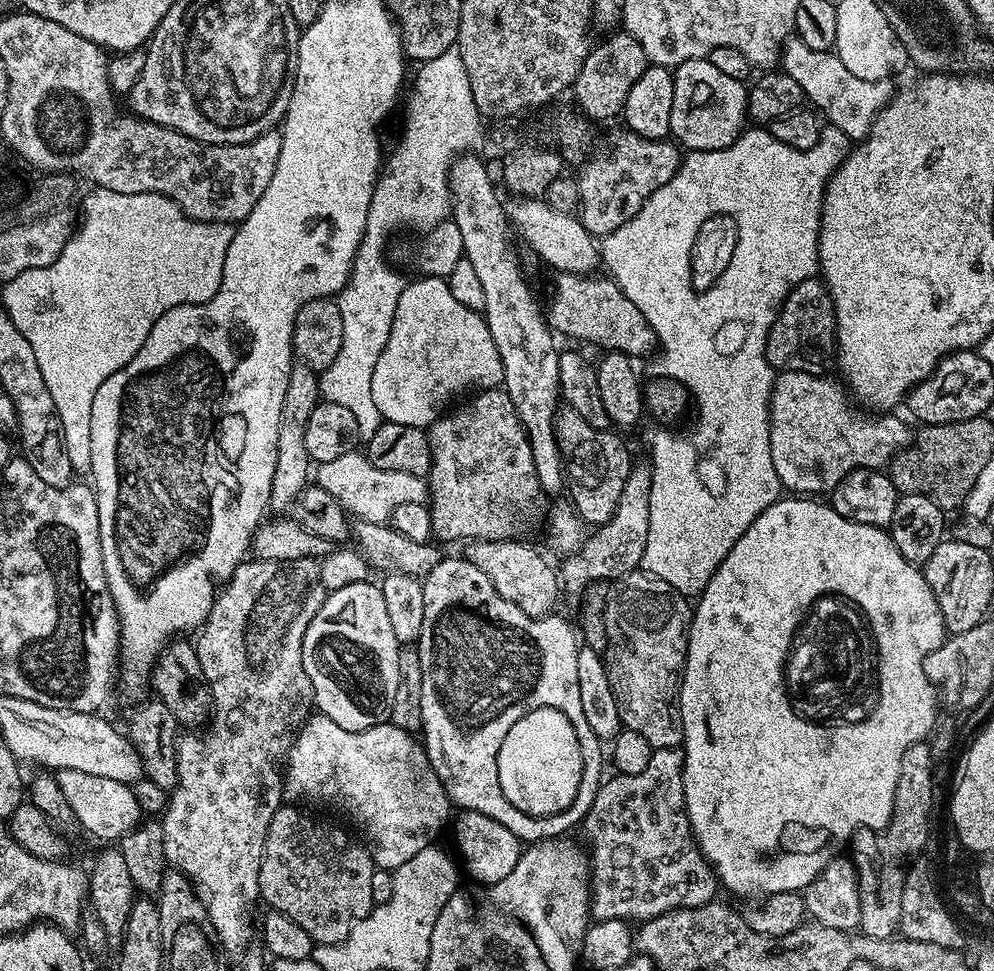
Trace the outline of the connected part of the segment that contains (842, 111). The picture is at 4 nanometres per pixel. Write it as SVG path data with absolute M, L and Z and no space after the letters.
M799 38L787 41L782 53L782 71L790 74L790 78L794 78L798 86L802 86L805 101L831 127L842 130L849 142L862 142L867 138L880 111L892 101L894 95L892 80L866 82L866 78L850 74L850 70L846 70L846 66L842 66L842 62L836 57L835 51L810 50L810 46L806 46L806 42Z

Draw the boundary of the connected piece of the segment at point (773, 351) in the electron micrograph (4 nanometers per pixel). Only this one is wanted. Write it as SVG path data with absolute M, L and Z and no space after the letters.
M813 278L798 282L784 300L774 326L766 338L766 358L777 373L801 372L825 375L836 358L836 311L828 285L823 279Z

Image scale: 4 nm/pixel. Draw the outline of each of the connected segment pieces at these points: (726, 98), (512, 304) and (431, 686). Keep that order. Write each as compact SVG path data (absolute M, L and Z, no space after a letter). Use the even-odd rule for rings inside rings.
M706 58L676 65L674 106L670 106L670 133L685 149L694 152L722 150L745 131L747 120L748 88L745 81L721 74Z
M476 154L457 155L448 175L448 185L452 191L450 218L462 234L464 259L474 266L486 293L482 315L490 326L494 346L498 346L498 354L502 358L502 387L514 402L518 418L524 423L540 487L549 497L556 496L566 488L566 460L556 434L558 409L562 404L558 376L561 349L556 348L557 337L548 327L541 301L540 304L536 301L531 286L524 281L524 272L512 249L511 236L514 232L510 227L510 216L506 204L504 208L496 193L499 192L497 185L490 182L489 165L484 165Z
M442 558L428 576L423 577L426 606L422 617L422 634L418 641L422 658L422 743L434 766L434 774L442 782L449 801L465 812L486 814L494 822L502 822L510 834L522 842L539 842L549 838L560 838L572 827L581 823L582 817L604 780L606 752L603 741L597 738L586 714L582 714L582 701L578 695L578 650L582 646L578 632L557 614L531 616L526 610L518 610L514 602L506 602L498 590L469 560ZM542 707L552 707L563 715L569 725L574 726L579 753L582 754L583 776L574 800L564 812L554 816L534 817L506 798L498 779L498 750L506 734L520 718Z

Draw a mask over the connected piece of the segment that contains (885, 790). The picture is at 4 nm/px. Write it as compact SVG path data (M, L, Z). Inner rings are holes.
M787 498L775 500L770 506L766 506L766 510L762 510L762 514L758 514L758 518L754 518L754 522L750 522L746 534L742 534L742 538L738 538L738 542L734 542L730 554L726 554L726 558L716 568L716 573L712 575L710 582L704 587L703 592L700 593L698 599L695 601L692 625L688 627L688 653L684 659L684 670L680 677L680 694L678 697L680 721L684 727L684 738L682 741L682 751L684 753L682 786L684 787L684 797L686 798L686 814L688 815L688 821L692 827L696 844L700 848L700 853L702 853L703 856L708 859L709 864L712 865L712 868L716 872L717 881L719 881L723 887L725 884L736 896L756 896L752 898L773 896L779 892L800 892L805 889L808 884L818 878L820 872L831 860L841 855L842 850L840 850L840 847L842 847L843 844L845 847L845 845L851 841L852 836L857 830L860 828L879 830L886 827L886 825L892 821L894 790L898 786L900 768L904 764L906 750L910 750L910 746L921 743L921 741L925 739L924 735L936 724L938 693L926 678L926 674L924 673L924 660L931 652L938 650L938 646L942 646L946 639L946 629L942 618L942 611L939 609L938 602L935 601L935 596L927 584L927 579L924 577L923 571L906 558L902 558L898 546L894 546L891 535L889 535L885 529L866 526L862 522L850 522L850 518L842 518L842 514L835 512L831 503L824 502L824 504L819 504L819 502L816 501L819 499L816 498L788 499L792 500L787 500ZM764 648L796 649L789 654L788 665L776 665L768 664L768 652Z

